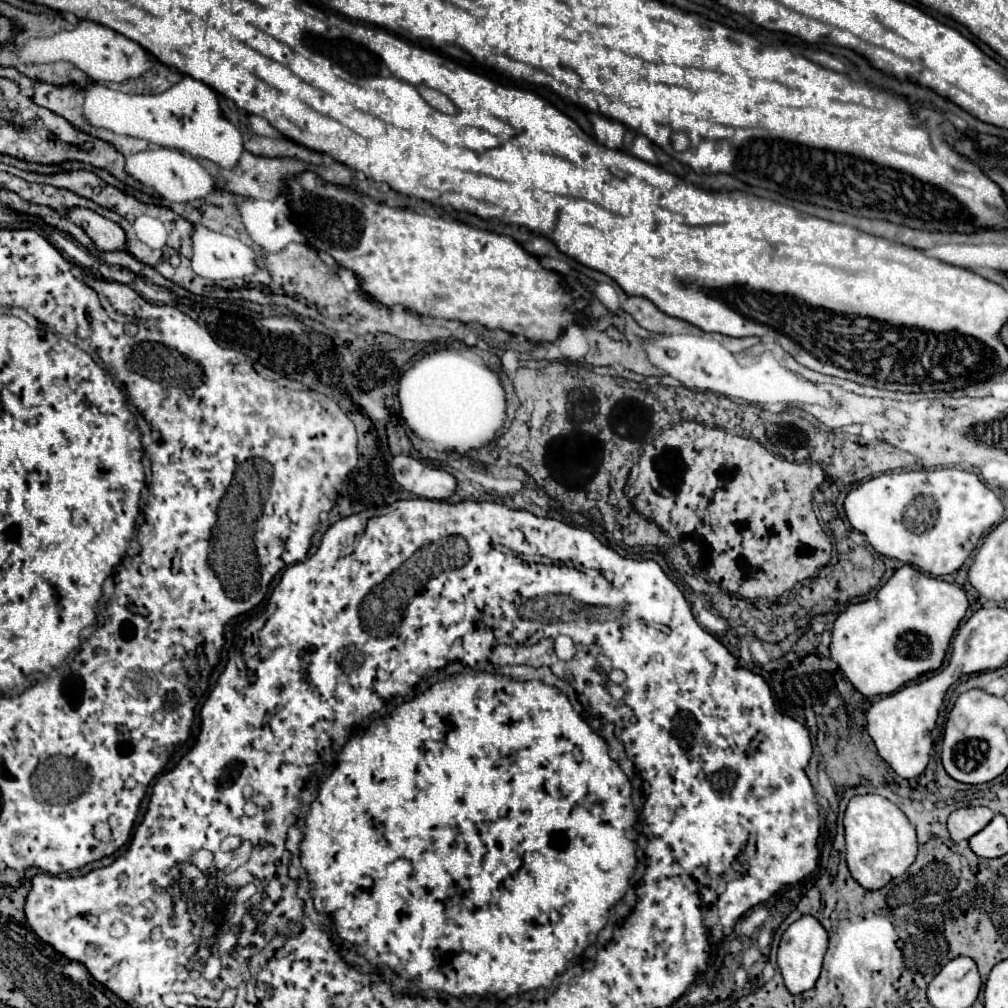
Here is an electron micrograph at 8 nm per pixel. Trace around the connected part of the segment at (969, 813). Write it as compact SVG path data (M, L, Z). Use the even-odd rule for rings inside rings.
M959 808L949 816L949 834L955 842L969 840L973 834L983 830L995 812L989 808Z

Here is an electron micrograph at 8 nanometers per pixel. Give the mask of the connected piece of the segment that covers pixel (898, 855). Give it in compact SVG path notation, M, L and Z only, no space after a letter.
M879 794L853 796L845 810L847 864L851 876L867 890L883 888L891 878L905 874L917 856L917 836L907 816Z

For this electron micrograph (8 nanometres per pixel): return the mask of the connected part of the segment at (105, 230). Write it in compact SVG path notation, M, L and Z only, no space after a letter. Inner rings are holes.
M69 208L67 218L81 226L99 250L125 250L125 232L119 224L99 216L89 208Z

